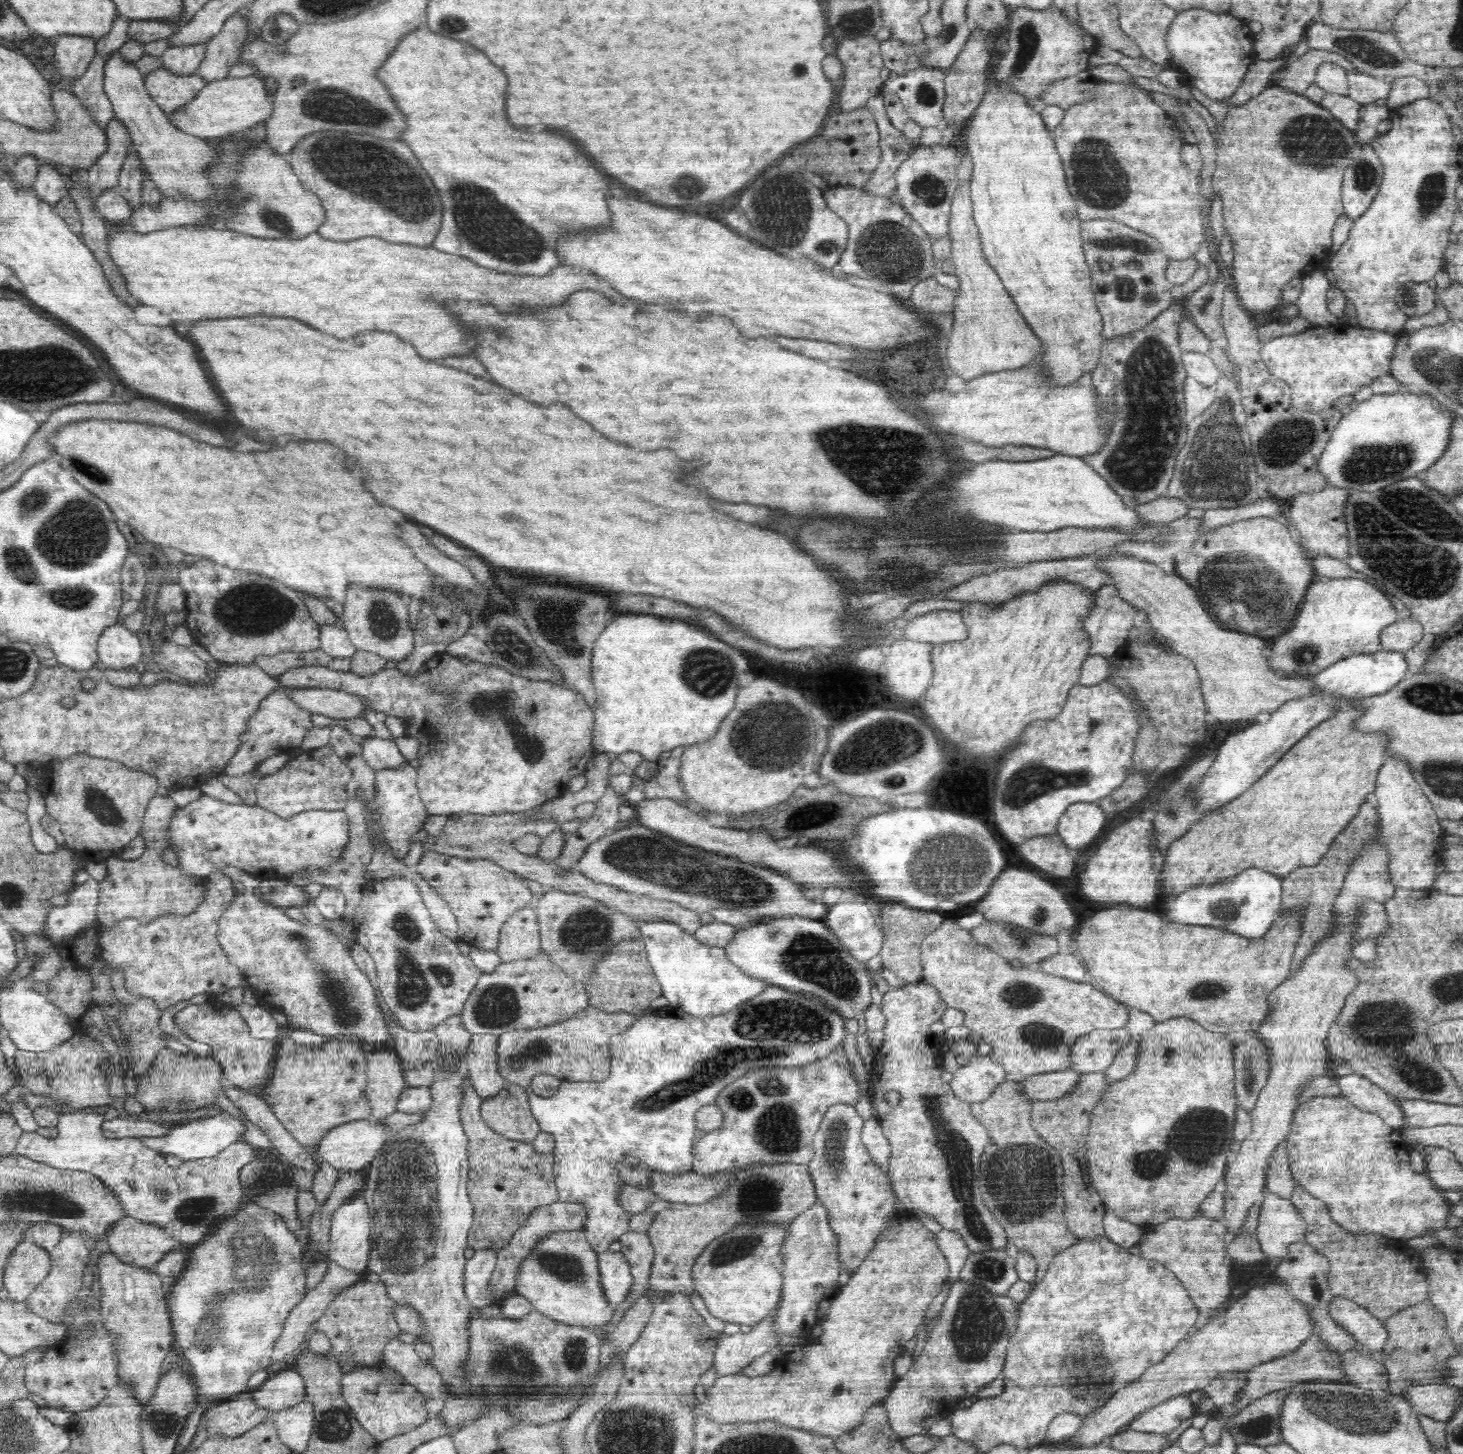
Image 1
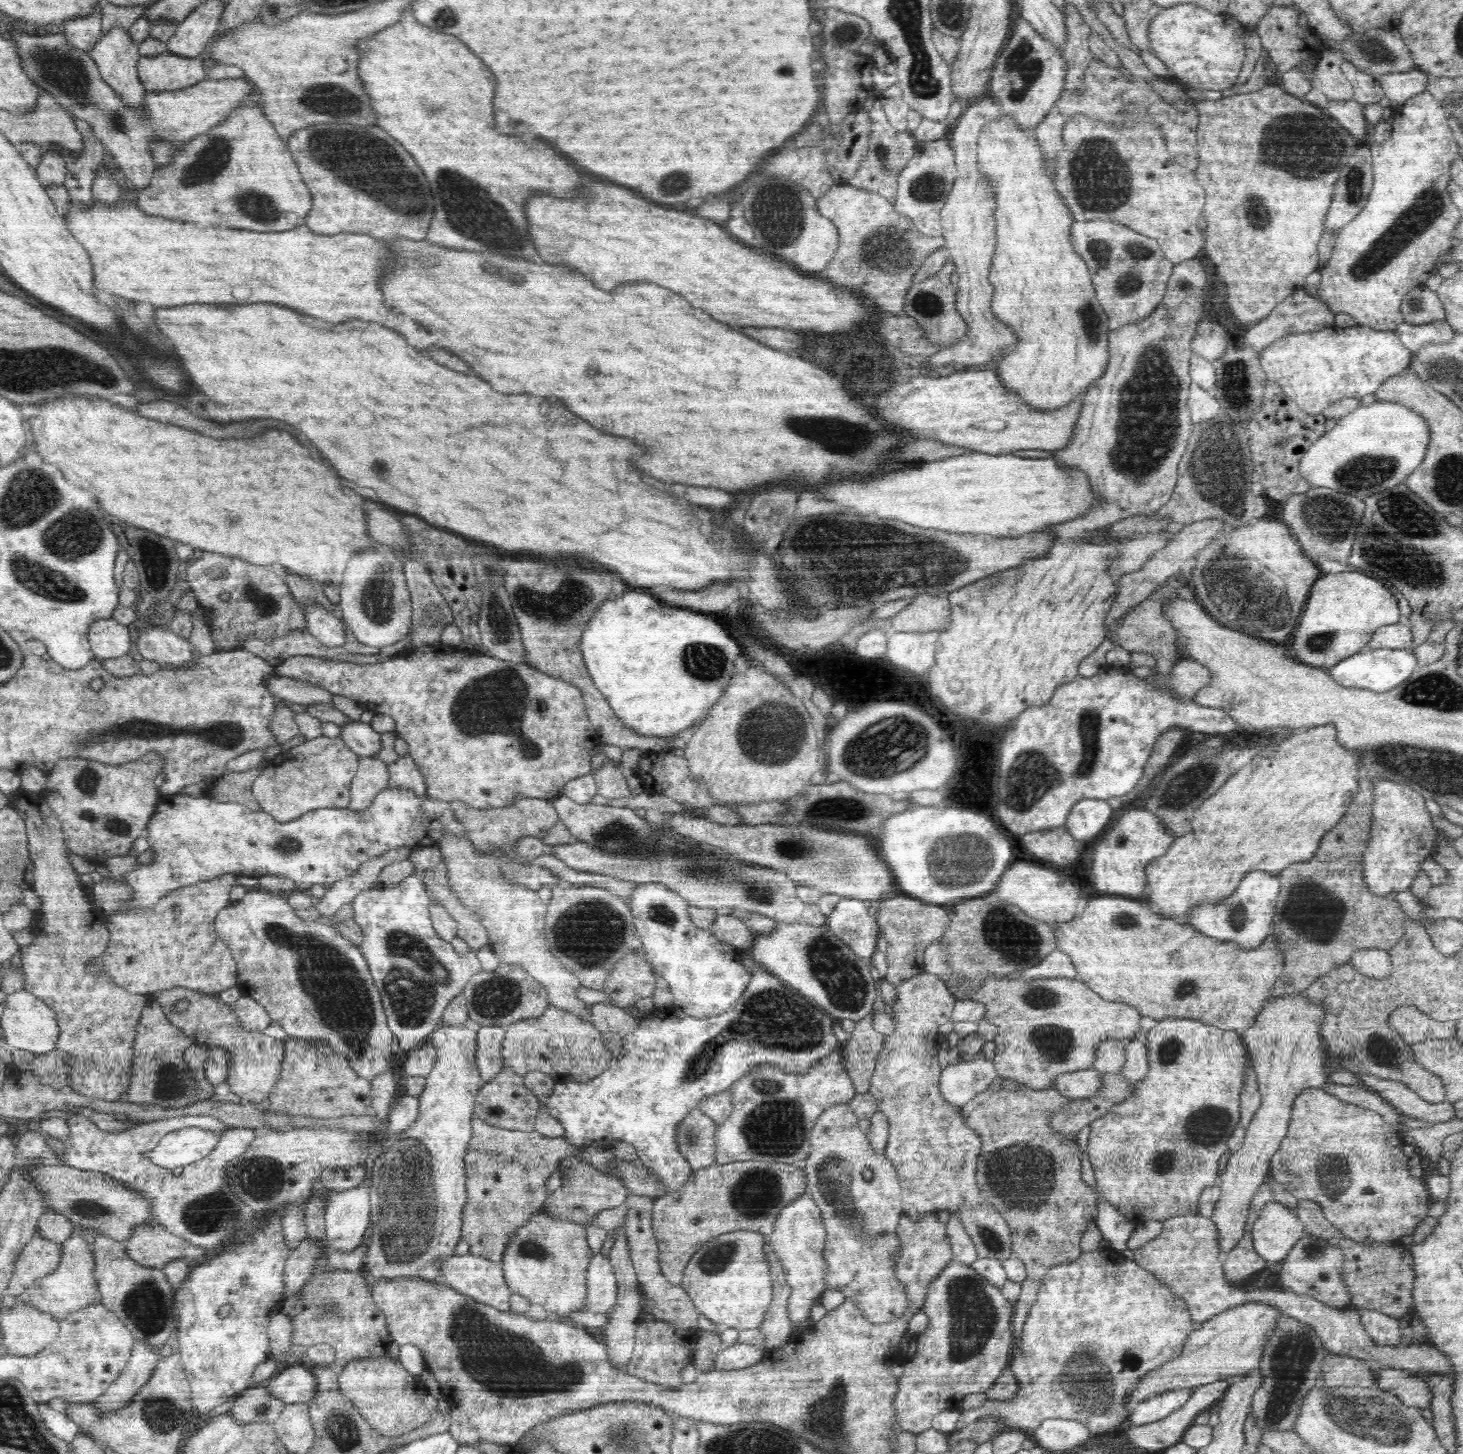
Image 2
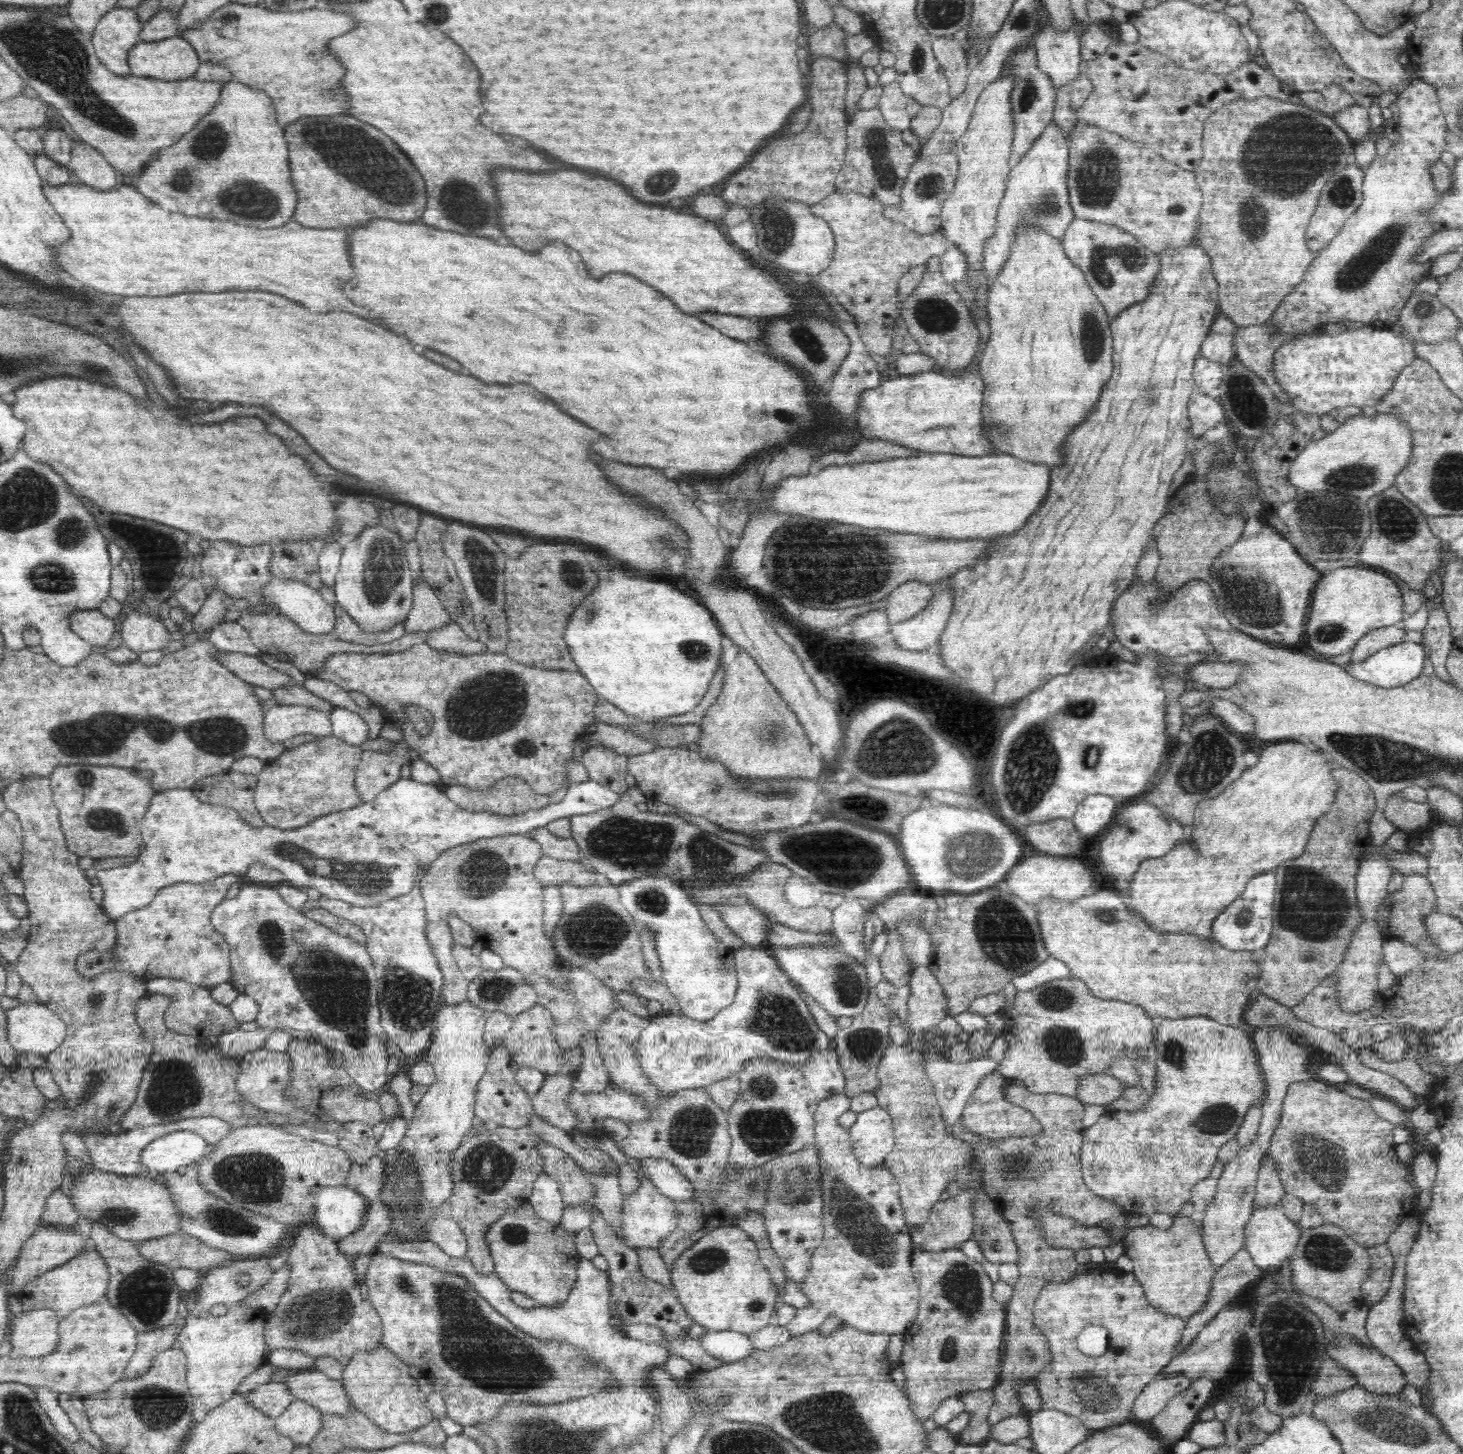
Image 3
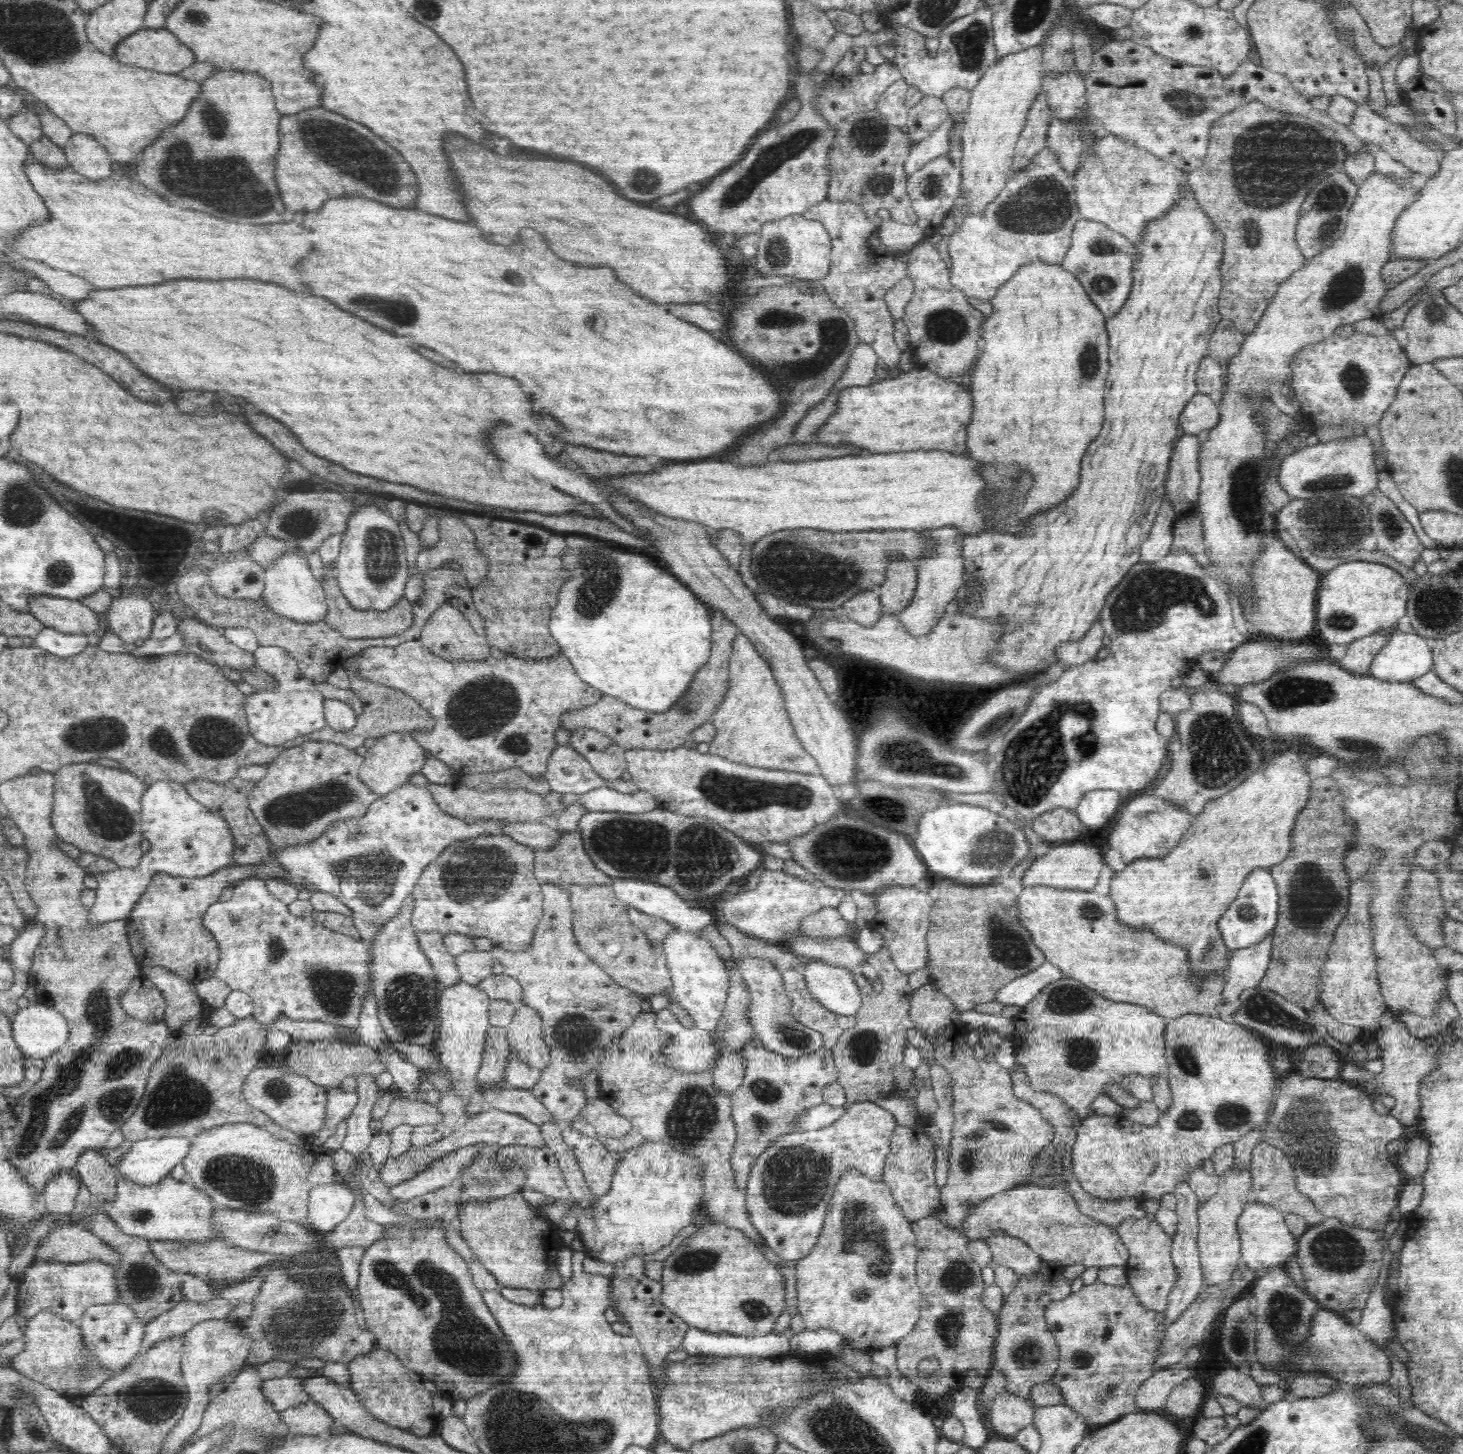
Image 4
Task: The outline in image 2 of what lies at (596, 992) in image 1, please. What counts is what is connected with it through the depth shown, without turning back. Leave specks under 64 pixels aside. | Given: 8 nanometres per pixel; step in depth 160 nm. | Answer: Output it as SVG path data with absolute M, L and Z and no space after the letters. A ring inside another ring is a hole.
M642 952L628 954L616 962L602 991L612 999L609 1004L620 1008L634 1005L641 998L651 997L655 991L656 975Z

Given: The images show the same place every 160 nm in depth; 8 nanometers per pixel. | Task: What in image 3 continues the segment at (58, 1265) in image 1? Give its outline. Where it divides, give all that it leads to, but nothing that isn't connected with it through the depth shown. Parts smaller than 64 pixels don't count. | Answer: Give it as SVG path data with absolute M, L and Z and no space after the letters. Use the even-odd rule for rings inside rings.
M94 1249L84 1250L76 1258L72 1258L72 1260L68 1260L68 1262L38 1276L28 1283L17 1296L21 1302L22 1312L49 1309L56 1312L56 1315L62 1320L74 1310L82 1306L99 1303L106 1297L110 1278L102 1255Z

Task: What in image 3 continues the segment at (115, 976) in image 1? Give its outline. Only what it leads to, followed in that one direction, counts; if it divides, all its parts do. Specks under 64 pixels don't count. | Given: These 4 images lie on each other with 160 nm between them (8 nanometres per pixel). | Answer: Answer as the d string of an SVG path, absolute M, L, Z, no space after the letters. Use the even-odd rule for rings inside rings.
M150 992L135 1004L135 1019L146 1039L154 1043L154 1052L143 1072L136 1100L126 1112L121 1127L129 1131L142 1126L171 1124L184 1118L202 1116L221 1118L230 1125L240 1118L258 1122L262 1118L260 1109L248 1102L235 1086L243 1054L228 1057L228 1054L220 1053L218 1044L205 1046L201 1037L170 1030L163 1017L169 1004L169 997L156 996Z

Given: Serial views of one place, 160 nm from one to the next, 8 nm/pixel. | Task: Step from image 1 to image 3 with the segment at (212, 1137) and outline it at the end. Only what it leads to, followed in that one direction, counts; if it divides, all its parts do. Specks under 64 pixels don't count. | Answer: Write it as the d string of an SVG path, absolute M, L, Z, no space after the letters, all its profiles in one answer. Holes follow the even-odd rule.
M188 1130L169 1132L149 1142L140 1155L142 1166L149 1172L149 1178L156 1180L155 1174L173 1173L180 1166L198 1161L209 1144L199 1134Z

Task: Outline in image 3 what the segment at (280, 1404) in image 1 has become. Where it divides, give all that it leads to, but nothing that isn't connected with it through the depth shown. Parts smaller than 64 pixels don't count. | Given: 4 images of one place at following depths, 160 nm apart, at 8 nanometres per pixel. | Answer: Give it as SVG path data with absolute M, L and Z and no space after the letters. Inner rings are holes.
M312 1368L281 1378L288 1383L288 1389L296 1397L296 1400L306 1401L313 1407L320 1409L320 1413L323 1415L346 1417L350 1413L350 1397L346 1394L346 1389L344 1389L342 1382L328 1378L318 1369Z

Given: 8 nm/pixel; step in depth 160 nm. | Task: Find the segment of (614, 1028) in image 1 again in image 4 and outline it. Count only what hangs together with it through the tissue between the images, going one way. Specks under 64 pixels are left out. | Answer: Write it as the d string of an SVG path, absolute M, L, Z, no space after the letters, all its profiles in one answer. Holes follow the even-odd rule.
M517 1005L507 1029L507 1041L512 1052L528 1066L542 1070L549 1061L549 1048L544 1042L543 1024L537 1010Z

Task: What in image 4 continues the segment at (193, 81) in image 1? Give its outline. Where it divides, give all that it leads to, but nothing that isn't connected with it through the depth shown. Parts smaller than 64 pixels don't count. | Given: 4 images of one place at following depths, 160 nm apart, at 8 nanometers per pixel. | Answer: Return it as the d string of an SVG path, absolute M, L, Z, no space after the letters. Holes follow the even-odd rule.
M142 27L129 34L115 46L114 57L128 66L140 67L166 74L178 74L196 61L193 50L190 50L169 30Z

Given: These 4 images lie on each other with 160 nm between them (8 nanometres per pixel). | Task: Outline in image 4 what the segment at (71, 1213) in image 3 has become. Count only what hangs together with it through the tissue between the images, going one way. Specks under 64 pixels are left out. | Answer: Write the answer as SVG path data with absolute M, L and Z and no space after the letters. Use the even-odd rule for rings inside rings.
M70 1170L56 1172L43 1186L42 1204L47 1212L70 1214L76 1206L79 1188L80 1182L74 1178Z

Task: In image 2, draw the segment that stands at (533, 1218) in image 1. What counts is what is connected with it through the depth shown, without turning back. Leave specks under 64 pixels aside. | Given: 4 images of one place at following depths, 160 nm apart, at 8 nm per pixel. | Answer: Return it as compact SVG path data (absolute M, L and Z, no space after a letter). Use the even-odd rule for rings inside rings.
M564 1157L557 1162L556 1170L563 1174L563 1185L547 1196L541 1212L558 1220L584 1224L601 1210L624 1205L628 1193L632 1193L620 1179L594 1169L580 1157Z

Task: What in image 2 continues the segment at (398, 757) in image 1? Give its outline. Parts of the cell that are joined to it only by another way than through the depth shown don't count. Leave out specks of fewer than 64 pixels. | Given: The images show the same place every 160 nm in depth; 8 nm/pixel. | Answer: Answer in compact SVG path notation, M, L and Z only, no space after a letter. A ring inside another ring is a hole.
M352 719L340 725L339 729L339 737L360 758L365 756L374 757L380 750L381 733L376 732L370 724Z

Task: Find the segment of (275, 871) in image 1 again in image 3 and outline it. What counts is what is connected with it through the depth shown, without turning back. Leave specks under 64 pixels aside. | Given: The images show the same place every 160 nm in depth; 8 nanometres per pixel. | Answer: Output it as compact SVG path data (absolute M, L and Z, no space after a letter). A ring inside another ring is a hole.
M401 778L384 789L374 801L316 818L311 824L300 829L279 830L266 824L262 829L250 827L234 809L220 804L202 803L190 789L163 790L156 792L150 800L148 811L140 824L146 849L137 855L138 860L132 861L128 866L98 871L99 885L103 888L100 907L106 915L116 920L131 910L146 906L158 890L165 886L178 882L202 883L226 874L242 877L254 862L262 862L278 870L286 877L286 883L293 887L316 888L328 898L356 906L380 906L386 900L408 894L414 888L414 883L419 881L421 867L430 866L444 850L479 839L524 835L531 829L546 827L554 820L591 814L612 807L621 799L621 794L592 779L568 787L565 796L562 802L550 804L540 810L530 810L516 816L499 816L488 812L463 810L448 799L441 787Z

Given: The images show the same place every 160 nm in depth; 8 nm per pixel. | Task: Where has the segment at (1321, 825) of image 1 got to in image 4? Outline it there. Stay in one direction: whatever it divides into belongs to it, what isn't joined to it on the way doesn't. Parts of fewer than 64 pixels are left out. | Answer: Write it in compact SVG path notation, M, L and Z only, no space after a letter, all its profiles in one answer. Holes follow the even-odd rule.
M1288 750L1274 756L1264 772L1252 774L1250 780L1240 784L1230 794L1224 794L1224 798L1208 802L1168 856L1140 858L1116 873L1110 880L1109 897L1114 901L1119 923L1152 930L1158 938L1185 948L1191 972L1201 978L1225 975L1231 952L1222 939L1218 922L1238 896L1248 872L1269 870L1287 857L1296 818L1310 798L1310 778L1302 764L1295 751Z

